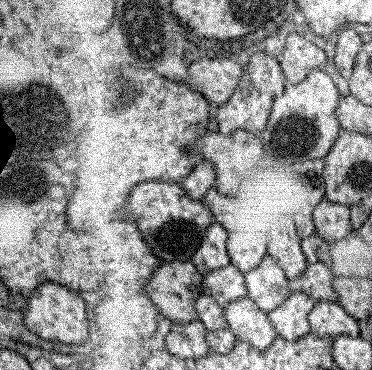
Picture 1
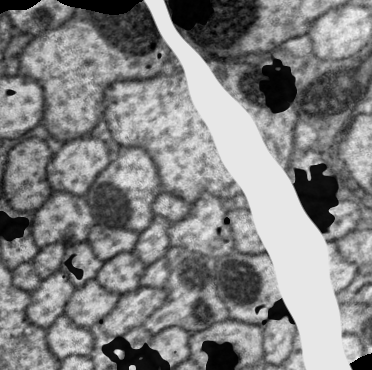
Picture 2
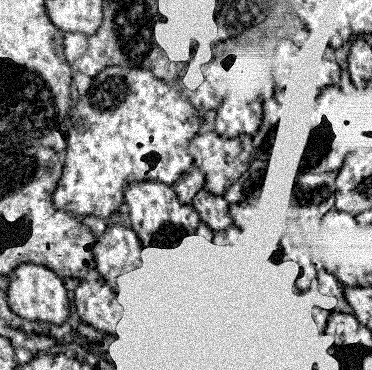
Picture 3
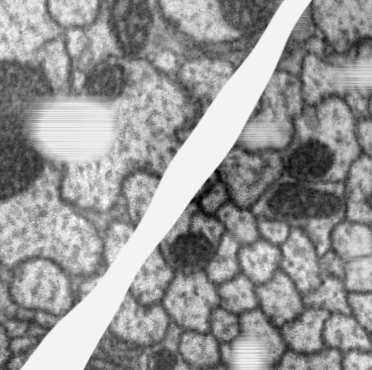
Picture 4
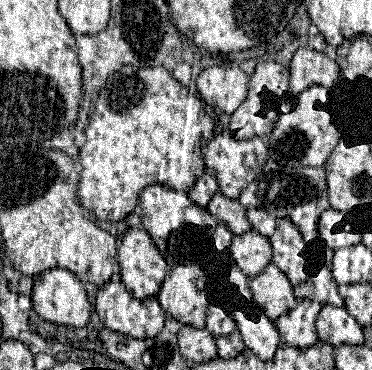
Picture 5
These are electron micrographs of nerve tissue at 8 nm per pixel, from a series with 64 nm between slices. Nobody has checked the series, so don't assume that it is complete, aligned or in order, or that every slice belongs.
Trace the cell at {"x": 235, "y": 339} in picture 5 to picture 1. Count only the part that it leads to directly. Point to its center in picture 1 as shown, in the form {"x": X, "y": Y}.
{"x": 222, "y": 342}

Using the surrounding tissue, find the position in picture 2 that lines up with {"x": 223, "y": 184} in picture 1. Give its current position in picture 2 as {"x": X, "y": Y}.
{"x": 176, "y": 229}

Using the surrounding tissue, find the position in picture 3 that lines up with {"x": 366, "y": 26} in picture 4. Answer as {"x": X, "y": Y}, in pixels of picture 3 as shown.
{"x": 363, "y": 22}

